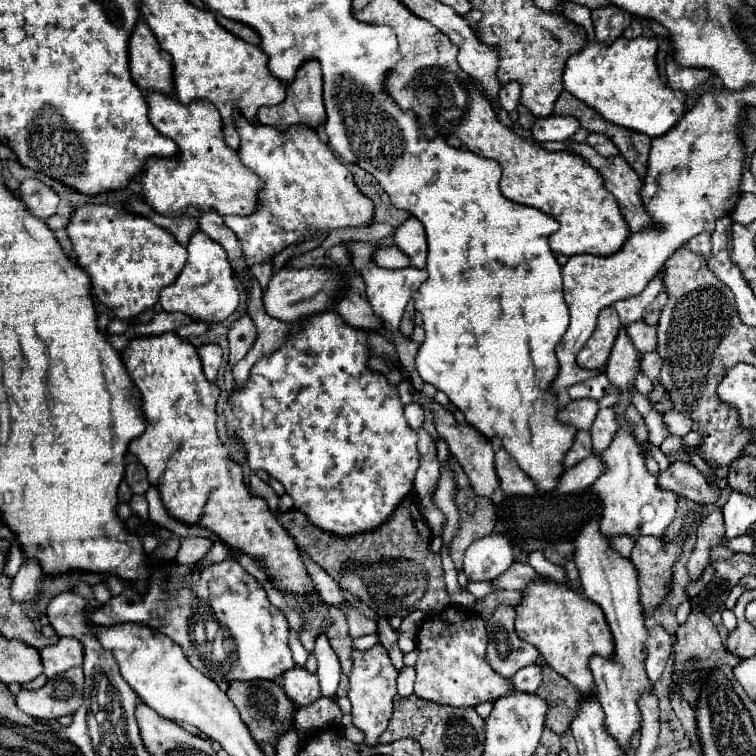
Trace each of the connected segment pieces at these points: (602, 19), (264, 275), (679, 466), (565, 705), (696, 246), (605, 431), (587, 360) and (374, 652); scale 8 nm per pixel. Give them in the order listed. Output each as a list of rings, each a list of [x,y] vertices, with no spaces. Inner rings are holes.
[[[605,6],[591,12],[595,24],[595,38],[597,42],[615,42],[615,38],[623,36],[623,30],[631,24],[633,16],[617,6]]]
[[[265,262],[265,264],[255,264],[255,266],[251,266],[249,268],[249,272],[257,278],[257,282],[261,284],[261,288],[263,288],[263,292],[265,292],[265,288],[267,288],[267,284],[269,284],[269,278],[271,278],[271,268],[273,268],[273,264],[269,262]]]
[[[673,462],[665,472],[661,472],[659,484],[661,488],[669,488],[697,504],[717,504],[721,496],[721,490],[711,486],[695,466],[683,462]]]
[[[543,666],[543,682],[535,694],[545,698],[549,704],[545,726],[563,736],[571,726],[571,718],[575,718],[575,710],[579,710],[581,696],[577,688],[567,678],[559,676],[553,668]]]
[[[703,232],[703,234],[695,236],[695,238],[691,238],[685,246],[687,246],[689,250],[693,250],[693,252],[705,256],[705,258],[711,254],[711,238],[709,238],[707,232]]]
[[[601,408],[591,428],[595,454],[601,454],[603,450],[607,450],[607,442],[611,442],[611,434],[615,434],[615,414],[611,414],[611,408]]]
[[[613,306],[603,308],[599,312],[595,332],[591,334],[591,338],[587,340],[583,350],[577,354],[577,364],[581,368],[589,368],[589,370],[603,368],[607,364],[607,358],[611,354],[619,328],[621,328],[621,324],[619,324],[619,316],[615,314],[615,308]]]
[[[375,644],[367,652],[353,650],[353,670],[349,676],[351,690],[349,690],[349,700],[351,700],[351,716],[353,724],[365,734],[363,744],[365,746],[377,746],[379,736],[387,728],[391,714],[393,714],[393,696],[397,694],[397,670],[393,668],[387,650],[381,644]]]

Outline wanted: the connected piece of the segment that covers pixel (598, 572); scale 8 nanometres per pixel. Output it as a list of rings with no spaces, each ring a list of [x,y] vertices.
[[[595,520],[587,522],[579,532],[577,550],[573,554],[573,561],[577,564],[583,594],[601,606],[605,620],[615,638],[615,658],[607,660],[601,656],[591,658],[591,672],[597,684],[597,698],[605,712],[605,726],[607,732],[619,742],[623,750],[627,750],[633,732],[641,726],[641,712],[639,712],[639,698],[643,692],[651,688],[651,682],[643,670],[645,660],[645,646],[647,628],[643,622],[643,608],[639,602],[639,580],[637,570],[631,560],[625,560],[615,550],[611,550],[609,540],[601,536],[599,524]]]

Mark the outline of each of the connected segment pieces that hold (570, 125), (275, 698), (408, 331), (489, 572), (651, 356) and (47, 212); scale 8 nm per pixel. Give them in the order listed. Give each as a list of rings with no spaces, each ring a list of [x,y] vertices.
[[[549,116],[549,118],[537,118],[531,126],[531,134],[537,142],[549,142],[549,140],[567,140],[571,134],[579,130],[579,122],[575,118],[567,116]]]
[[[255,680],[255,682],[231,682],[229,690],[227,690],[229,700],[237,706],[237,710],[241,712],[241,718],[245,720],[245,724],[249,726],[253,738],[259,744],[271,744],[277,746],[277,740],[287,734],[289,730],[293,730],[293,718],[295,718],[295,706],[293,702],[285,696],[283,688],[277,682],[263,682],[263,680]]]
[[[411,300],[411,302],[407,304],[407,308],[405,308],[405,314],[403,314],[403,318],[401,318],[401,328],[399,328],[399,332],[401,332],[405,338],[411,338],[411,336],[413,336],[413,328],[415,328],[413,316],[415,316],[415,308],[413,308],[413,300]]]
[[[501,534],[475,540],[465,552],[463,572],[469,580],[493,580],[515,562],[511,542]]]
[[[647,352],[647,354],[643,354],[641,370],[643,370],[645,376],[649,376],[651,380],[657,380],[661,366],[663,366],[663,362],[661,362],[661,358],[659,358],[657,352]]]
[[[25,178],[21,182],[19,196],[25,202],[25,206],[33,212],[33,216],[37,216],[41,220],[47,220],[49,216],[53,216],[57,212],[59,196],[37,178]]]

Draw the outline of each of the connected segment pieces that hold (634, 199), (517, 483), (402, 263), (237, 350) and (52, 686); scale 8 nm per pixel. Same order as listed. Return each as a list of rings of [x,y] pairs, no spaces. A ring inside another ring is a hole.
[[[575,144],[575,146],[571,146],[571,150],[579,156],[583,156],[593,168],[599,170],[599,174],[605,180],[605,188],[617,198],[619,208],[621,208],[631,232],[639,232],[649,226],[655,226],[655,222],[645,212],[645,206],[639,198],[639,190],[641,190],[643,182],[633,172],[633,168],[625,162],[623,156],[603,158],[589,144]]]
[[[503,448],[495,454],[495,470],[501,482],[501,490],[507,496],[531,496],[537,492],[533,480],[511,460]]]
[[[389,246],[389,248],[377,248],[373,252],[373,262],[381,268],[389,268],[389,270],[399,270],[399,268],[407,268],[409,266],[409,258],[397,248],[397,246]]]
[[[245,314],[239,320],[235,320],[229,328],[229,364],[237,364],[255,344],[257,340],[257,328],[253,320]]]
[[[73,668],[61,678],[49,680],[39,690],[21,690],[15,702],[33,718],[57,720],[59,716],[73,714],[83,702],[83,670]]]

